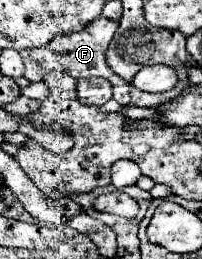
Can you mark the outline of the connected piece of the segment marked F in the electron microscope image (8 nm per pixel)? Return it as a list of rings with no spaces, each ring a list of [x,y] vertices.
[[[99,16],[95,18],[89,26],[85,26],[81,32],[73,32],[73,34],[63,34],[63,36],[55,36],[53,42],[49,42],[47,46],[43,48],[27,48],[27,50],[21,50],[21,58],[23,58],[23,64],[25,64],[25,78],[29,82],[41,82],[43,76],[49,72],[49,70],[59,70],[59,72],[67,72],[71,74],[75,80],[83,80],[83,78],[93,78],[93,76],[103,76],[107,78],[113,88],[119,88],[115,90],[115,100],[119,104],[129,104],[131,98],[129,98],[129,92],[131,92],[131,86],[127,86],[127,82],[123,82],[123,78],[119,78],[109,66],[107,66],[107,58],[105,58],[105,52],[107,52],[107,46],[113,38],[113,34],[117,32],[117,22],[105,18],[105,16]]]

